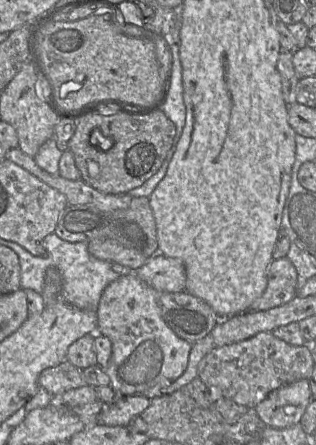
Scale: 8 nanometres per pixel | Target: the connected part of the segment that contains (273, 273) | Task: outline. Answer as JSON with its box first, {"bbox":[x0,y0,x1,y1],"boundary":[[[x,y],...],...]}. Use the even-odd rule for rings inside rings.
{"bbox":[248,259,297,311],"boundary":[[[289,259],[273,260],[267,268],[267,287],[248,311],[266,311],[288,303],[297,296],[297,281],[297,270]]]}

